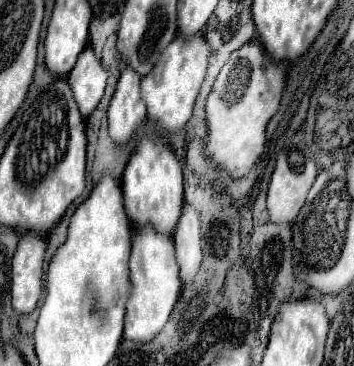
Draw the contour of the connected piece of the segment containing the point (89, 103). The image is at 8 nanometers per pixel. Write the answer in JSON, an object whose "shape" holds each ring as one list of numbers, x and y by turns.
{"shape":[[87,46,69,74,69,86,83,118,87,118,97,108,99,100,103,98,105,84,107,70,101,66,101,60,95,56,95,52]]}

